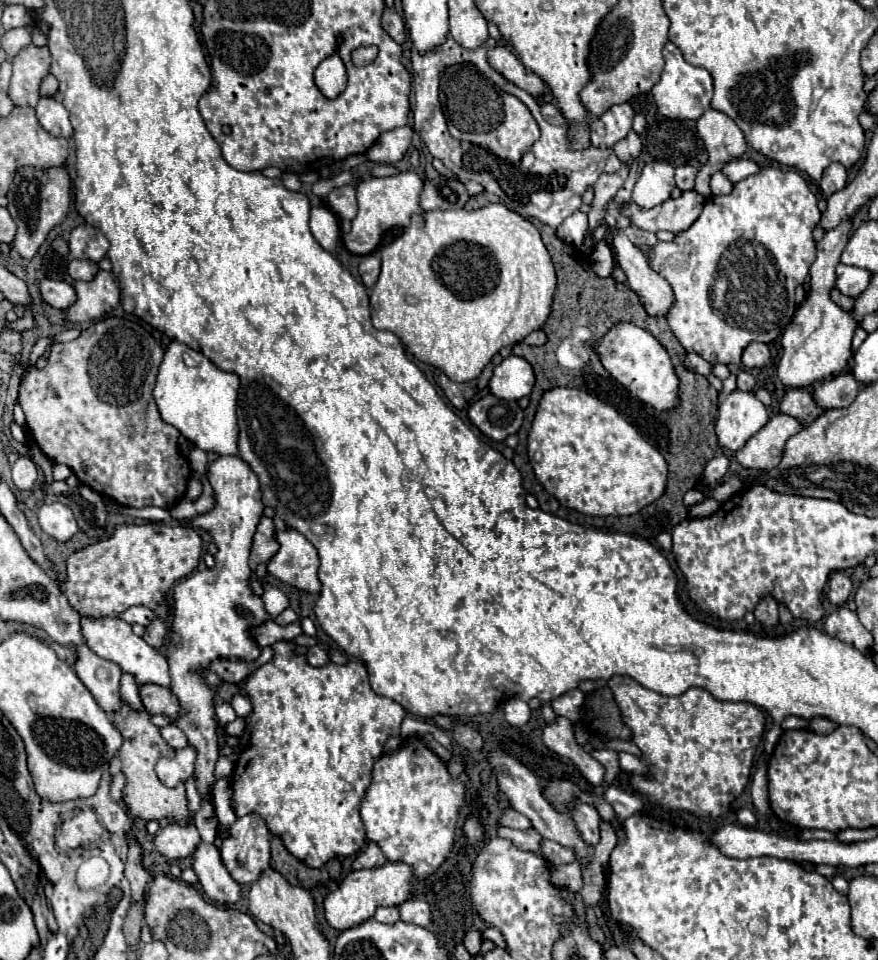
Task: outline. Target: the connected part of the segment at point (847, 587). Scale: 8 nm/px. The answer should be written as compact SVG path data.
M845 573L831 575L831 579L829 579L829 593L827 593L831 605L845 603L849 599L849 595L851 595L851 579Z

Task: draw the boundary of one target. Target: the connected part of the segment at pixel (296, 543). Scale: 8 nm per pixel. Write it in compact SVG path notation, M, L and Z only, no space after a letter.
M287 527L285 531L277 529L275 541L279 545L279 551L267 561L269 575L291 587L317 595L321 591L317 577L319 555L313 543L309 543L305 535L291 527Z

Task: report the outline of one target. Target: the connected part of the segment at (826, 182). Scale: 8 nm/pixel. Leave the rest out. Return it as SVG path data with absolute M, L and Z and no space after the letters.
M831 163L823 171L823 179L819 181L819 187L825 197L841 191L847 185L847 169L841 163Z

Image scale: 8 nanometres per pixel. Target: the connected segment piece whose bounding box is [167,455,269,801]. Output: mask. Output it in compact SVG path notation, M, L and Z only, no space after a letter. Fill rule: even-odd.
M239 455L217 457L207 471L207 479L215 491L217 505L211 513L195 517L195 527L207 529L217 545L215 567L191 573L187 579L173 587L173 641L167 649L167 661L171 669L171 691L179 697L183 717L177 719L177 727L187 735L189 745L197 751L195 761L195 785L201 799L213 801L215 785L215 761L219 759L219 741L215 735L213 719L213 693L193 673L195 669L207 669L213 659L241 657L253 661L259 655L259 645L247 635L247 629L257 627L269 619L261 597L255 597L249 589L249 553L257 523L263 515L259 479L255 471Z

